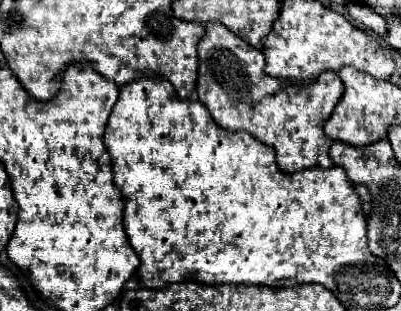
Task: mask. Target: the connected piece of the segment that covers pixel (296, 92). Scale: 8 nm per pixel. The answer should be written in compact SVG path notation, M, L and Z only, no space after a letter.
M205 24L205 36L197 44L199 52L199 78L197 78L197 96L209 108L213 120L229 130L245 130L251 132L257 140L269 144L277 152L277 164L283 172L299 172L305 168L329 168L333 166L329 158L329 136L323 132L323 122L331 116L337 100L343 92L343 82L337 72L321 72L317 80L293 82L293 80L279 80L263 72L263 52L241 40L223 24Z

